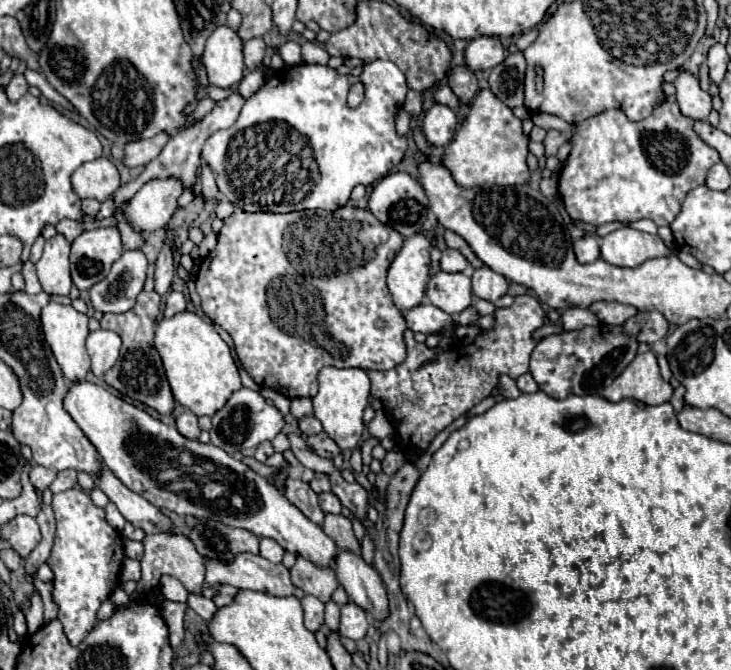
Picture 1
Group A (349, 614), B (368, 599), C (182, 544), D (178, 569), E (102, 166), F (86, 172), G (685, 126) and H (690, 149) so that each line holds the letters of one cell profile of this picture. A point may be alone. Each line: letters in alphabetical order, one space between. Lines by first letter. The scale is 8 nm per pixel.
A
B
C D
E F
G H

